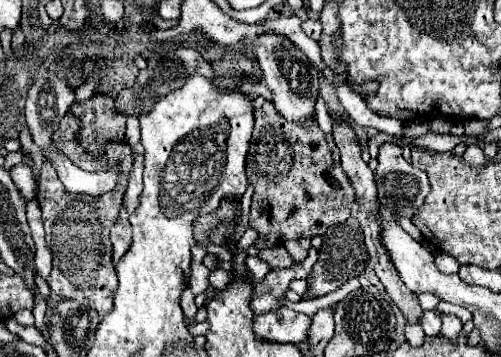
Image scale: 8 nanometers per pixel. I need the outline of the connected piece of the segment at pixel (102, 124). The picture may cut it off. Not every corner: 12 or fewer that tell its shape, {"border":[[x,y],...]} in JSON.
{"border":[[94,94],[72,104],[78,142],[102,156],[124,140],[126,118],[114,100]]}

